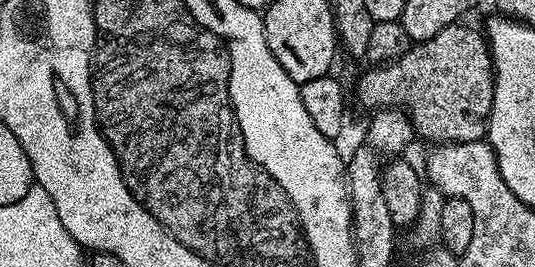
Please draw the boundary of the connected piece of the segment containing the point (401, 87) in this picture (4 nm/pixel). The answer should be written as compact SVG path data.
M458 22L439 30L435 38L427 38L416 46L410 46L397 60L384 66L373 66L361 76L357 84L357 96L369 110L400 108L413 124L414 133L437 144L462 144L485 140L489 111L493 101L493 59L489 53L489 41L480 31Z

